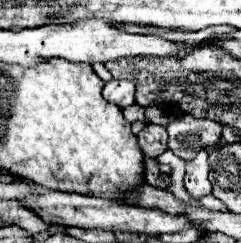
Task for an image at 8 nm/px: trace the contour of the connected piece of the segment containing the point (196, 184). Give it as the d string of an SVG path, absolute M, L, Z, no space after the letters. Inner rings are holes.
M199 149L191 161L185 163L185 189L193 197L203 197L211 193L211 181L209 181L209 163L207 163L207 151Z

